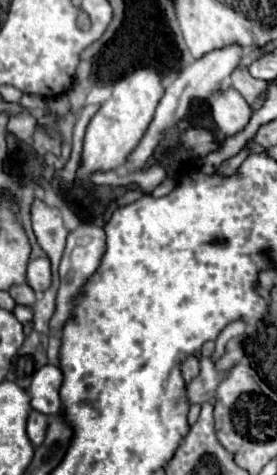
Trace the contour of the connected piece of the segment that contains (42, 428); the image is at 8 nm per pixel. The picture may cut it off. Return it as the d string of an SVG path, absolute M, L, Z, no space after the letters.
M32 410L28 418L28 438L34 446L40 446L44 436L46 436L46 426L48 426L48 416Z

